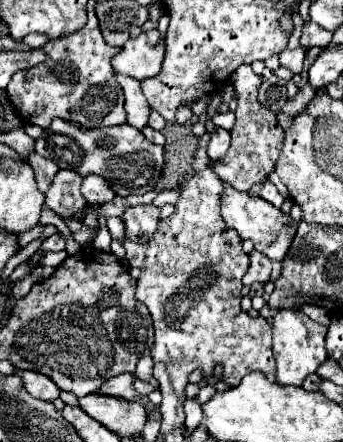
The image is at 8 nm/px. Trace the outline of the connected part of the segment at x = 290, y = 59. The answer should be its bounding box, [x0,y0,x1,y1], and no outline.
[279,48,303,74]

